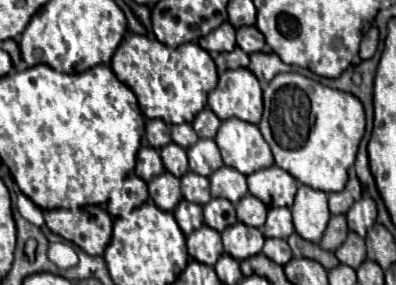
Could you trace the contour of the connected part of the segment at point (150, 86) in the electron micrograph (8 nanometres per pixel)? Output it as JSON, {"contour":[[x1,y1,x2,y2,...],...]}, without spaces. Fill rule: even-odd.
{"contour":[[126,33,124,41,112,57,112,71,138,97,142,113,150,119,166,119,166,123,192,123,194,115,206,107,208,93,218,83,218,73,212,57,198,47,198,43,184,43,182,47,166,47,146,35]]}

